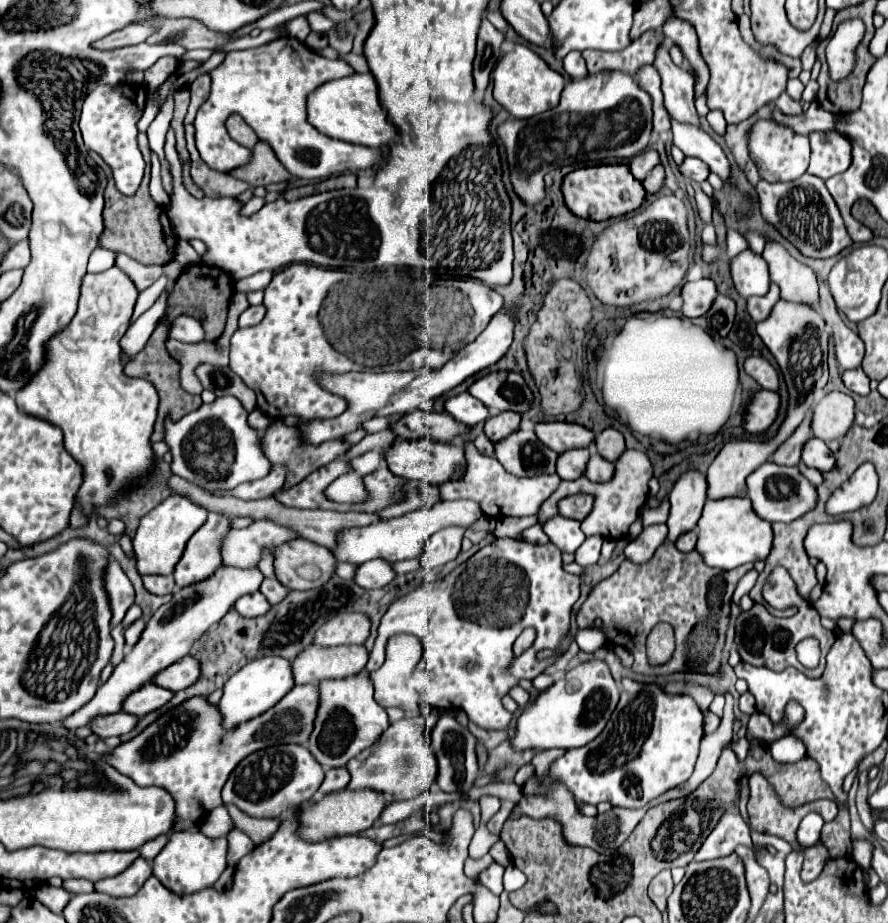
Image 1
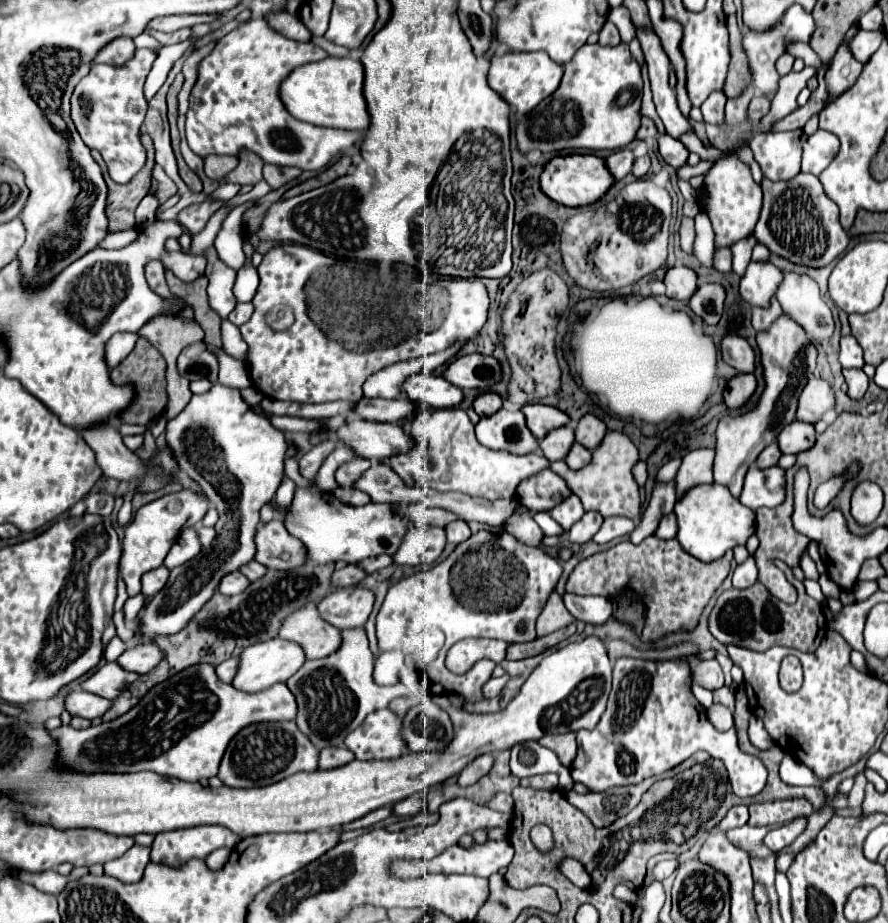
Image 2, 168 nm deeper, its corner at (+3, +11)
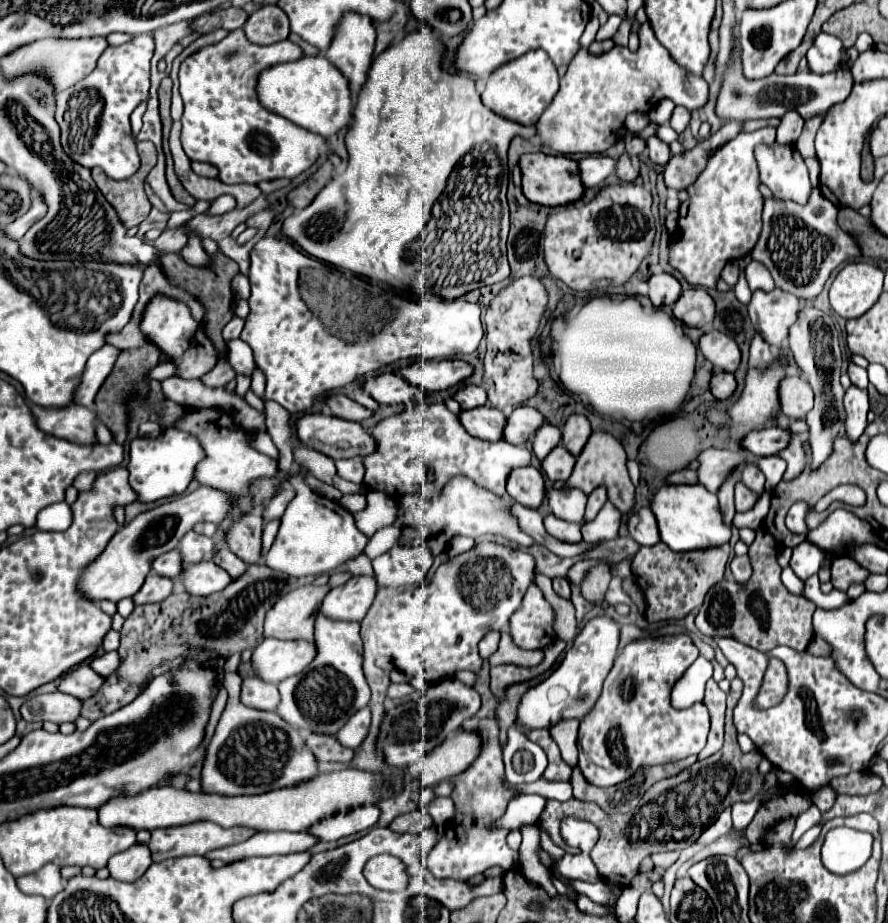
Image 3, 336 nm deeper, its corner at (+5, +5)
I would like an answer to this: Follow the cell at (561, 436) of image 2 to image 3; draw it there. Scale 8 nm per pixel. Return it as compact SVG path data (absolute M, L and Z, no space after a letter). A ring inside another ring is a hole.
M542 425L538 431L536 431L536 435L534 435L534 441L532 441L532 445L534 445L534 455L542 461L542 459L546 459L546 455L560 443L560 439L562 439L562 431L558 429L558 427L554 427L554 425Z

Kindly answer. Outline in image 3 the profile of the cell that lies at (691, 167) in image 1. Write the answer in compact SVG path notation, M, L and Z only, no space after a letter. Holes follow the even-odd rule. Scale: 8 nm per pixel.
M650 137L650 139L646 141L646 145L648 145L648 157L650 157L654 163L666 165L666 163L670 161L670 157L672 157L670 145L666 145L662 139Z

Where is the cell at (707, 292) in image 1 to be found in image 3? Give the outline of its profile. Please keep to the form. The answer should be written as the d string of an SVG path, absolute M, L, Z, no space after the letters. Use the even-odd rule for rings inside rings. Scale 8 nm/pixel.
M658 273L658 275L652 275L650 281L650 301L660 307L660 305L674 305L676 299L682 295L682 285L680 281L670 275L670 273Z

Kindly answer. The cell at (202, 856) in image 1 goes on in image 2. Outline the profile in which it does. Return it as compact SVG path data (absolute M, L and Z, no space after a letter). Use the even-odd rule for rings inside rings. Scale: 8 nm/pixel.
M200 825L158 833L152 843L152 861L180 867L192 857L208 857L220 847L236 847L240 837L222 825Z

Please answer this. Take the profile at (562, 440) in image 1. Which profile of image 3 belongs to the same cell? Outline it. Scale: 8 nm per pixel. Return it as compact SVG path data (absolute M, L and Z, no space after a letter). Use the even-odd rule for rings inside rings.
M528 405L516 407L506 421L506 429L504 429L504 439L512 445L524 445L534 431L538 431L538 427L542 427L542 423L546 423L546 417Z

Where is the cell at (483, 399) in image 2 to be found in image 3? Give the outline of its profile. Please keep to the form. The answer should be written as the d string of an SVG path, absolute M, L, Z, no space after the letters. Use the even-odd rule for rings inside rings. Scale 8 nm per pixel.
M466 385L462 387L454 399L460 403L462 409L474 409L474 407L482 407L488 403L486 399L486 391L482 387L476 387L476 385Z

